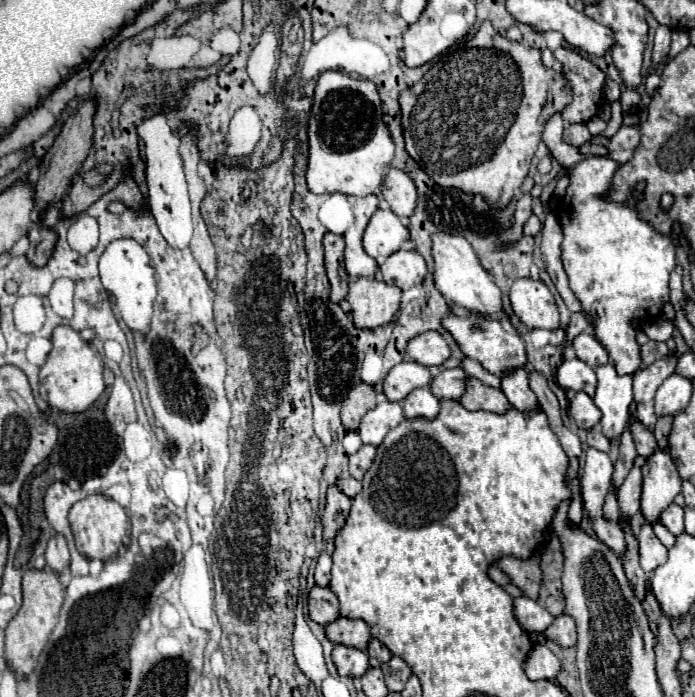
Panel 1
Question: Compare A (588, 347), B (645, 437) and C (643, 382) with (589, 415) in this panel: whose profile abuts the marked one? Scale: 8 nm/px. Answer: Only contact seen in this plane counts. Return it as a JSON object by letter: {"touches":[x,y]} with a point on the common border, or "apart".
{"A":"apart","B":"apart","C":"apart"}

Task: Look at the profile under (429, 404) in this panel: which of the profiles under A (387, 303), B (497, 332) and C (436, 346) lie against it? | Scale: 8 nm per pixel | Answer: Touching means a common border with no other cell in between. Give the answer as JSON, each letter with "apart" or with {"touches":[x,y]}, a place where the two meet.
{"A":"apart","B":"apart","C":"apart"}

